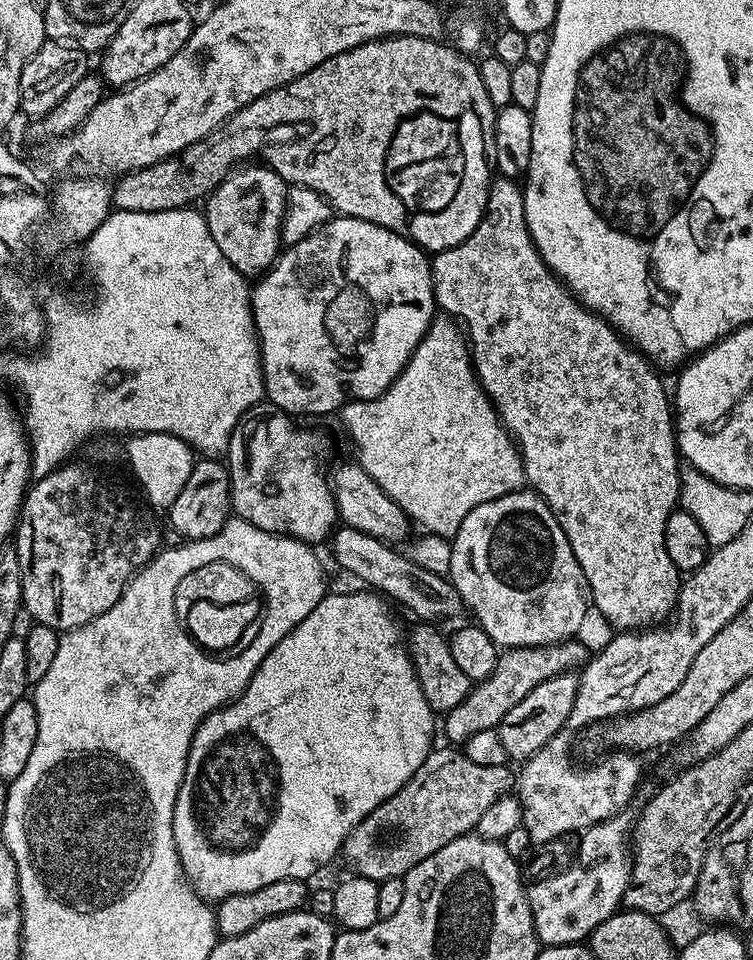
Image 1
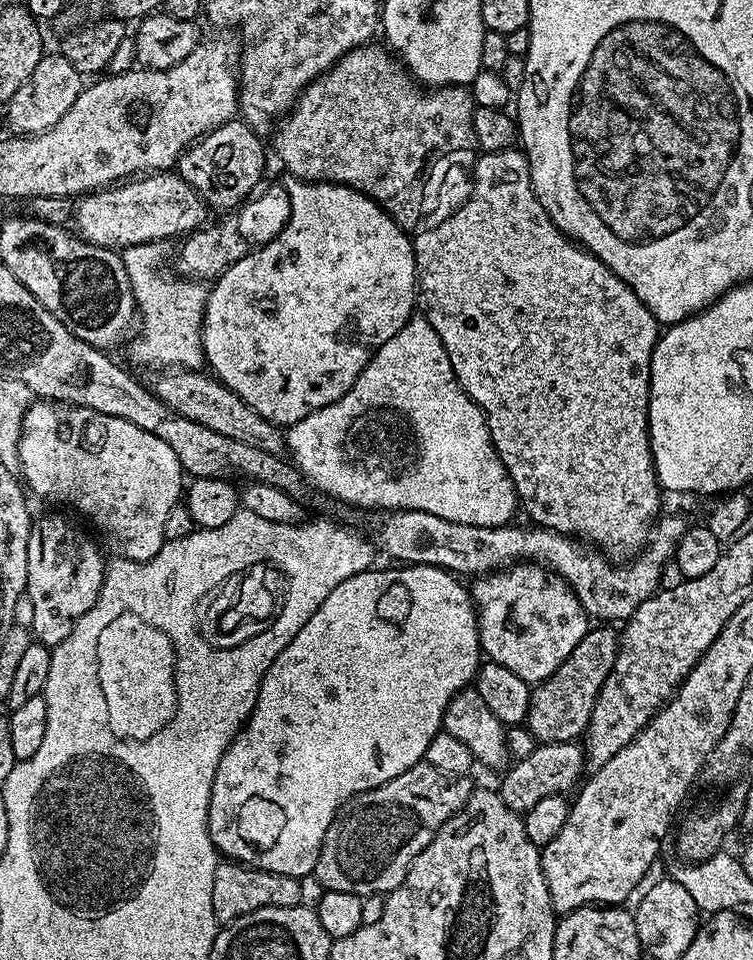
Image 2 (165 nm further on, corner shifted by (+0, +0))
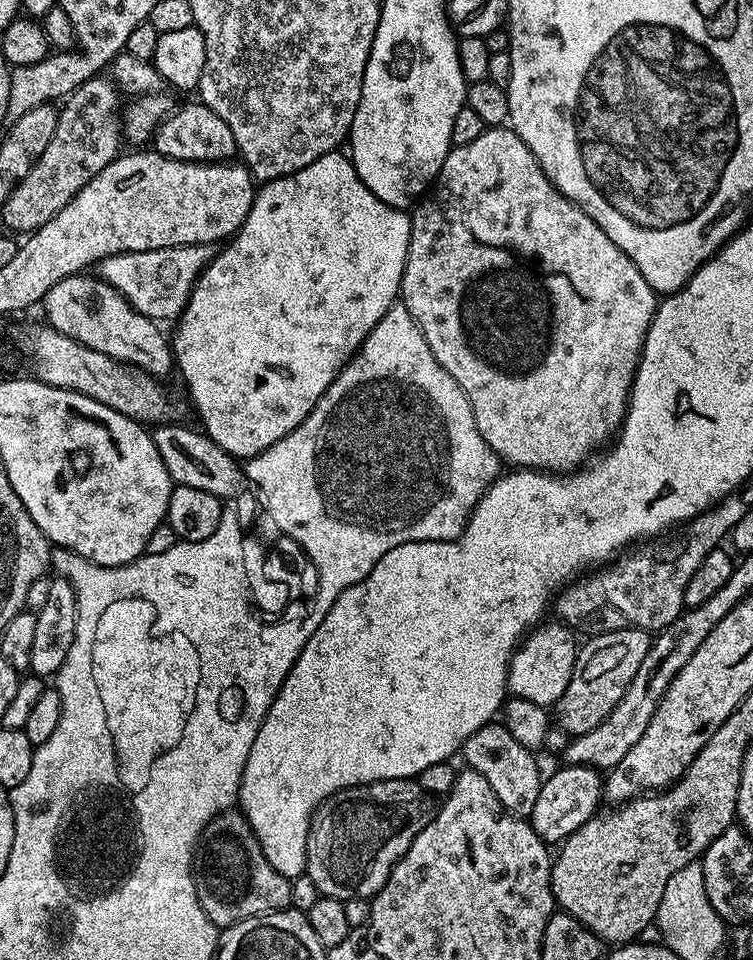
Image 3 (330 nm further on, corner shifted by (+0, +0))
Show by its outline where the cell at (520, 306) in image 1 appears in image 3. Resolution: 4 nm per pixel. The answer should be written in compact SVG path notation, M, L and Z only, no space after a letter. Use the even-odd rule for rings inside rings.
M490 126L474 142L455 145L441 166L440 175L435 177L435 184L432 197L421 199L415 205L416 212L411 213L412 233L404 277L400 283L402 303L422 330L434 358L438 358L446 374L462 386L482 438L486 438L501 461L516 470L571 473L583 465L580 463L587 458L588 452L594 451L603 440L611 441L623 425L646 334L658 307L658 294L648 285L646 278L642 278L638 268L602 234L600 228L579 207L556 192L526 142L522 142L511 127Z

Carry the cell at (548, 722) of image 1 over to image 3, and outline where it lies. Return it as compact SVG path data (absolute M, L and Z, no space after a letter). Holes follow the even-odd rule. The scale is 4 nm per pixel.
M623 628L585 639L585 644L583 641L576 653L570 684L554 706L555 727L557 724L562 731L569 732L569 737L575 738L594 730L594 726L613 715L621 707L620 699L635 682L636 675L648 656L648 640L649 633L640 628Z

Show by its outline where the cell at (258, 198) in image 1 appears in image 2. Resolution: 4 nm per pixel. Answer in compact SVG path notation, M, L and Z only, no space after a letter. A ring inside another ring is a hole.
M233 118L202 140L187 148L178 161L178 174L204 199L209 209L217 208L222 214L239 209L248 200L251 187L265 175L264 144L261 137L243 119Z

